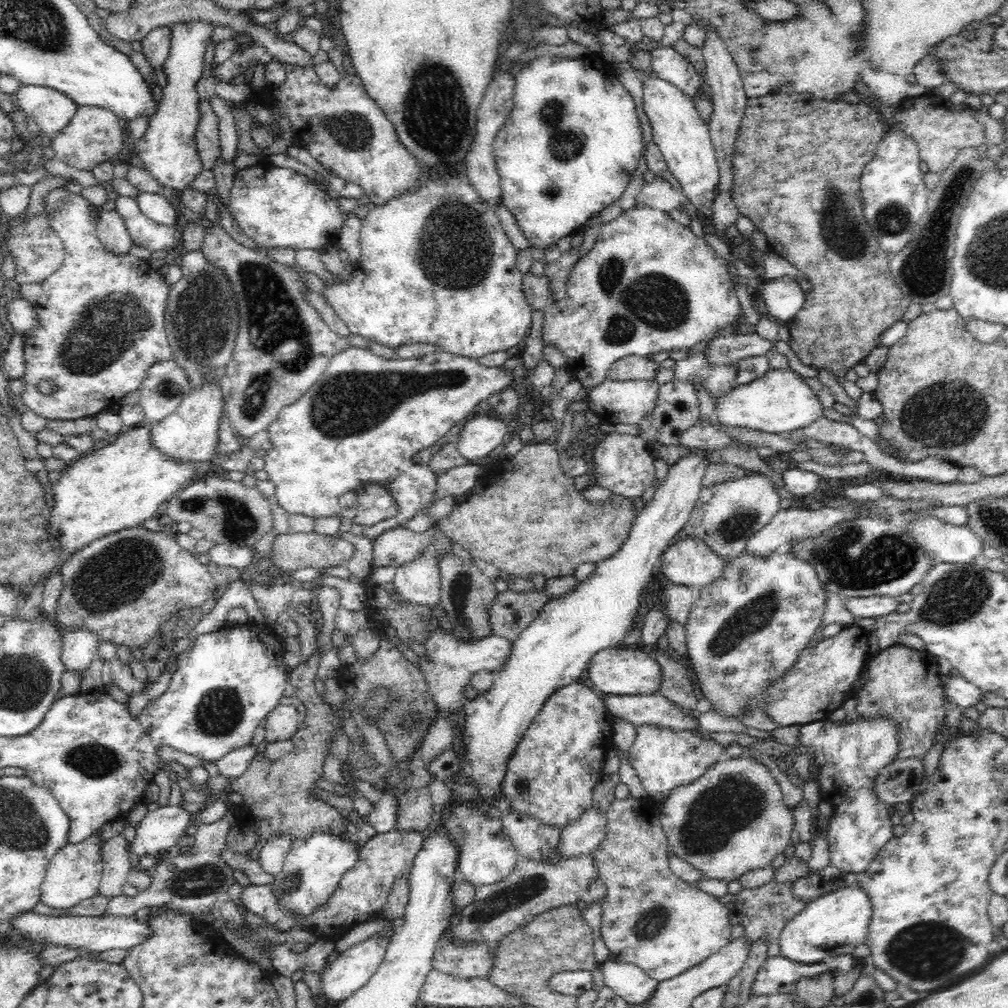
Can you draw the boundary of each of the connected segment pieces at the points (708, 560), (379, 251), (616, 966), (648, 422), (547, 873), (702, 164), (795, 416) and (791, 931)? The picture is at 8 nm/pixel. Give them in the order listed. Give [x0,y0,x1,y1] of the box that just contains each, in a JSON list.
[[658,536,726,591],[322,172,532,359],[602,958,659,1005],[638,379,700,446],[445,853,599,948],[643,71,719,209],[714,369,823,434],[778,884,872,964]]

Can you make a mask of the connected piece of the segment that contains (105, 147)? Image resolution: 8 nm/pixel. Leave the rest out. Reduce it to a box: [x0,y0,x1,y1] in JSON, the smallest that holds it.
[52,106,126,171]

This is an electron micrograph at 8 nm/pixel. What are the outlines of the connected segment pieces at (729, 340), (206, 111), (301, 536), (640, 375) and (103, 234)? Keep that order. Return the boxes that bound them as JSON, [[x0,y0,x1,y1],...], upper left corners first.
[[705,332,774,368],[194,99,221,170],[270,532,354,571],[606,356,666,380],[96,210,133,254]]

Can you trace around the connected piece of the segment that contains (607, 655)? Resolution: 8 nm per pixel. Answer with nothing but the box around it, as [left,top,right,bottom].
[584,647,662,695]

